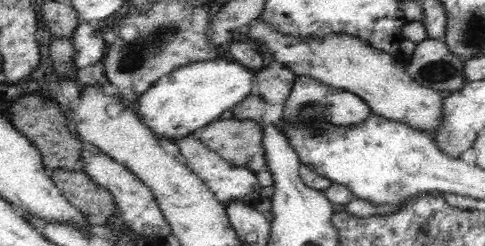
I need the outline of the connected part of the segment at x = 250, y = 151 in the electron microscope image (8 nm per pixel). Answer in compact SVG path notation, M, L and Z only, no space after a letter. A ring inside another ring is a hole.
M250 118L215 119L201 130L192 132L200 143L206 145L212 151L215 151L225 161L236 166L242 166L252 171L254 174L260 171L268 170L268 162L266 159L266 148L264 148L264 123L261 120L252 120ZM252 129L252 133L250 133Z

